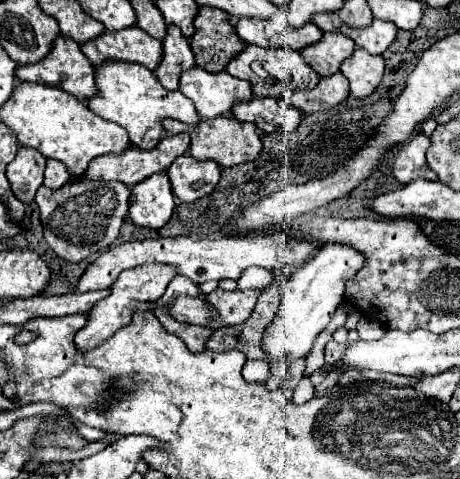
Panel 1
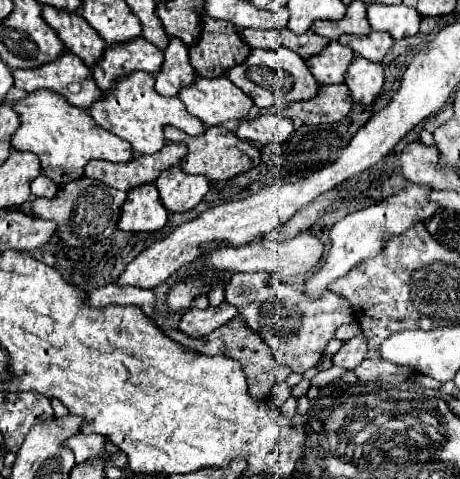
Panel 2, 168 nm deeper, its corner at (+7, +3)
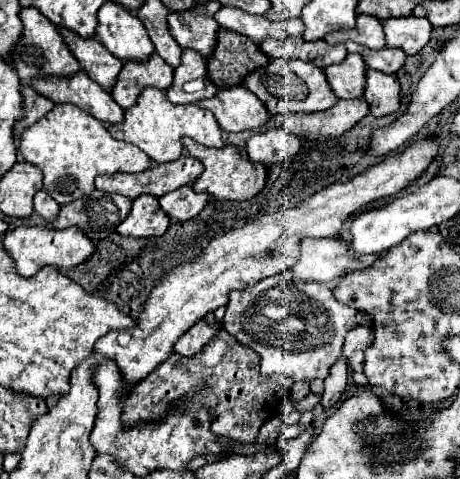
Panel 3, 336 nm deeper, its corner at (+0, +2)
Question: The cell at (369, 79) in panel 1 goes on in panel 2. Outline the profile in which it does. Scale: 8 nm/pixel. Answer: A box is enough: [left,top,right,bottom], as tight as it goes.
[344,57,384,105]

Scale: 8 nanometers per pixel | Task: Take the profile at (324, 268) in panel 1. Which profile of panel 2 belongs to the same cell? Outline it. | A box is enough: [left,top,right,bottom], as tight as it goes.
[302,185,440,301]

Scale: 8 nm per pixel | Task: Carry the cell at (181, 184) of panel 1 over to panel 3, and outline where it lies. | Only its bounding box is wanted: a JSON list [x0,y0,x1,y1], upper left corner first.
[159,186,209,222]

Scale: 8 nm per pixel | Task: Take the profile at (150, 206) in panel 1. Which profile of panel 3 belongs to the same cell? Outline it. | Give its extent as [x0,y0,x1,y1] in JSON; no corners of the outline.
[117,194,169,238]

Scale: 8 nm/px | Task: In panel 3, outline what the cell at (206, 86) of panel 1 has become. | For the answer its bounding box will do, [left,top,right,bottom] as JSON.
[199,86,269,132]

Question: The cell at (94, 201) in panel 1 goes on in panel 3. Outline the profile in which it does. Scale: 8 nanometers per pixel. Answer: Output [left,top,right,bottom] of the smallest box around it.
[53,190,131,240]

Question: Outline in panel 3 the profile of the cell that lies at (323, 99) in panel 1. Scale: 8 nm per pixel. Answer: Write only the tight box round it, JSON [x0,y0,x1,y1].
[285,100,369,140]

